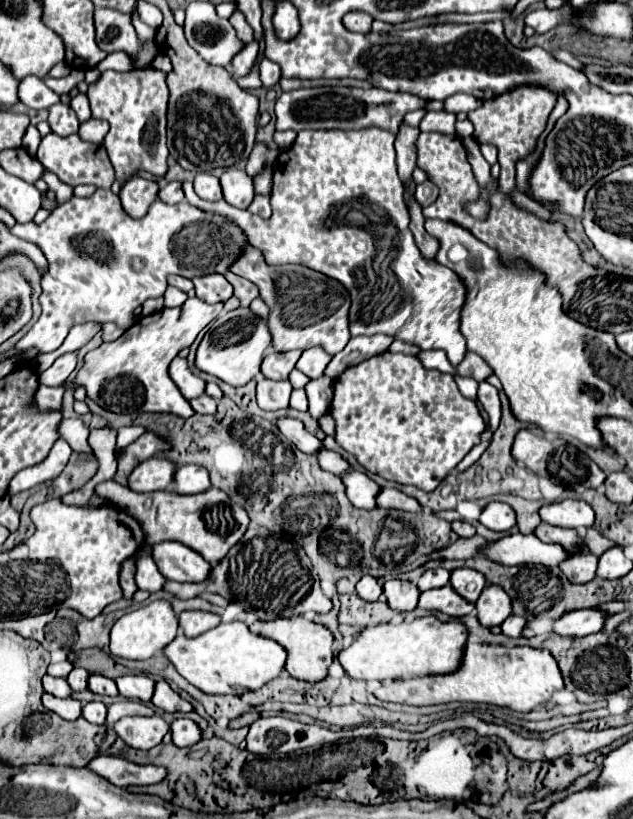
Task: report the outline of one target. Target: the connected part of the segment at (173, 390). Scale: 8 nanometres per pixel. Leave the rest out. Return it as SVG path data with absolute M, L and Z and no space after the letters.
M189 296L181 308L165 308L141 318L141 322L127 328L119 340L103 342L99 348L87 352L85 362L73 380L75 386L83 386L91 400L117 414L171 412L189 418L193 408L169 378L167 368L169 362L183 348L191 346L197 334L219 316L221 308L223 304L207 304L197 296Z

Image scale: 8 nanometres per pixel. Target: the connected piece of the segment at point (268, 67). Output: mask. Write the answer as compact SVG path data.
M261 58L261 64L259 64L259 72L261 72L261 82L263 82L263 88L271 88L279 82L281 78L281 70L275 62L271 62L269 58Z

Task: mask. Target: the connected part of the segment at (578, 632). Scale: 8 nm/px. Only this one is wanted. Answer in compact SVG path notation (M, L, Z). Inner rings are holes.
M585 608L585 610L573 610L569 614L565 614L563 618L555 620L553 624L553 632L561 634L561 636L587 636L593 632L599 632L603 628L607 614L593 610L593 608Z

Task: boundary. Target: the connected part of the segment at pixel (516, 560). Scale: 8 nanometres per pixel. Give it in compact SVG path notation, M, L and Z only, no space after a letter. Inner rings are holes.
M511 534L499 542L489 542L483 548L483 554L499 564L519 566L519 564L543 564L557 566L571 556L563 546L545 544L535 538L535 534Z

